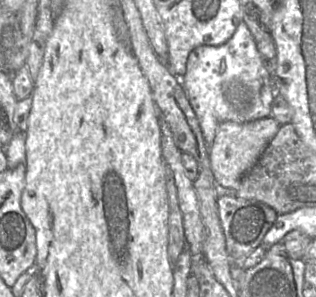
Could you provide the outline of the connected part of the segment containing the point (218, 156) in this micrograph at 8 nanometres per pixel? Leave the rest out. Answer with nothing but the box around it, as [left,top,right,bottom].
[209,116,280,192]

